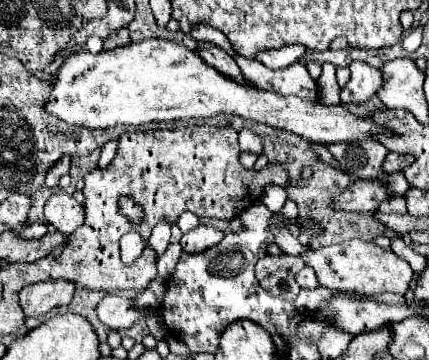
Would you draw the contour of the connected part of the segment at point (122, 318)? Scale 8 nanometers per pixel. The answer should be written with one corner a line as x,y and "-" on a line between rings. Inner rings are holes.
106,295
98,307
96,315
98,319
108,325
110,329
126,329
132,327
138,315
142,315
144,309
134,309
132,299
124,299
120,295

